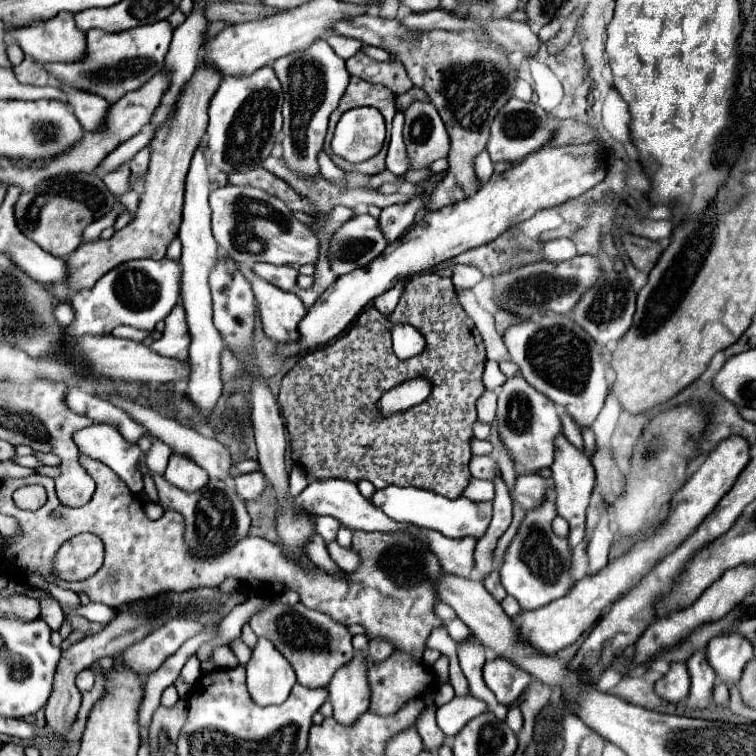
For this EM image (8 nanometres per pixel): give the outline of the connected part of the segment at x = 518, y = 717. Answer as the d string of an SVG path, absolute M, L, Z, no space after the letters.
M512 707L508 709L508 715L506 715L506 723L514 729L514 731L520 731L522 729L522 713L518 707Z

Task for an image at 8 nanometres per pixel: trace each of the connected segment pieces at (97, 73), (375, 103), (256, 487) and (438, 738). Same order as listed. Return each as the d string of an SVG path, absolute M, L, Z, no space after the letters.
M158 21L152 25L140 25L124 33L104 33L100 29L86 31L86 55L76 63L44 63L50 77L72 89L82 89L86 93L96 93L108 103L118 101L128 91L140 89L148 79L152 79L162 67L172 41L172 27L168 21Z
M350 77L350 85L340 99L338 109L332 113L332 119L338 119L344 111L348 111L352 107L350 103L372 105L372 107L380 109L380 113L386 119L386 127L390 131L392 119L396 115L396 95L386 85L374 85L374 83L368 83L360 77Z
M252 471L252 473L246 473L246 475L236 475L234 477L234 483L236 483L236 491L242 499L258 499L262 495L262 491L266 489L266 483L264 483L264 475L260 471Z
M428 705L424 707L424 711L420 713L418 721L416 721L416 729L424 741L424 745L428 747L428 751L436 753L436 749L444 743L444 733L440 731L440 727L436 725L436 705Z

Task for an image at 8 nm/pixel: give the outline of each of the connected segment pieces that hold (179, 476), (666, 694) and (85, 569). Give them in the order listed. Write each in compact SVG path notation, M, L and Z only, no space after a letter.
M174 455L168 461L168 469L164 477L172 485L188 493L194 493L208 483L208 473L204 473L204 469L200 469L198 465L192 465L192 461L188 461L186 457L174 457Z
M672 663L670 671L660 681L656 681L654 689L664 701L670 701L670 703L680 703L684 697L688 697L690 677L688 677L686 665Z
M82 533L60 547L54 561L54 573L64 581L84 581L102 567L102 561L104 543L100 537Z

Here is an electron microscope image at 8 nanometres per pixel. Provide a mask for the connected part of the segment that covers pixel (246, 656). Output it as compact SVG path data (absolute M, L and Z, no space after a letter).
M236 639L236 641L232 641L232 651L234 651L234 655L238 657L238 661L240 661L240 665L246 665L248 661L250 661L250 655L252 655L252 651L244 645L244 641L242 639Z

